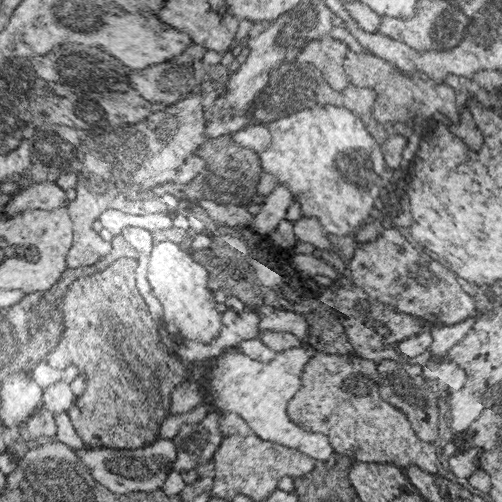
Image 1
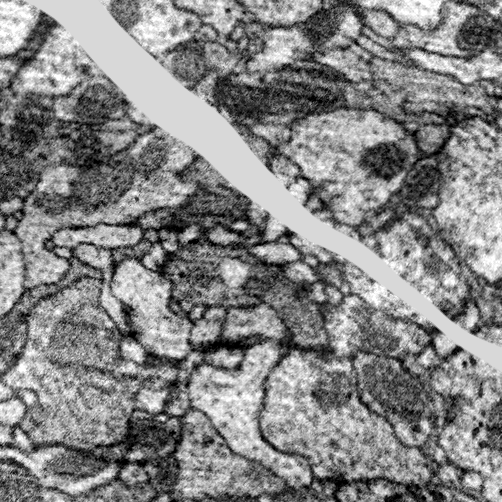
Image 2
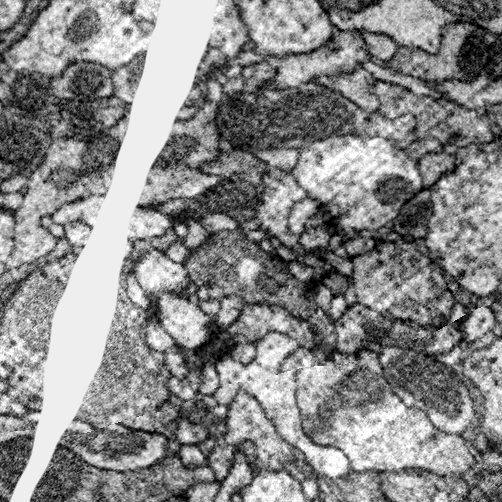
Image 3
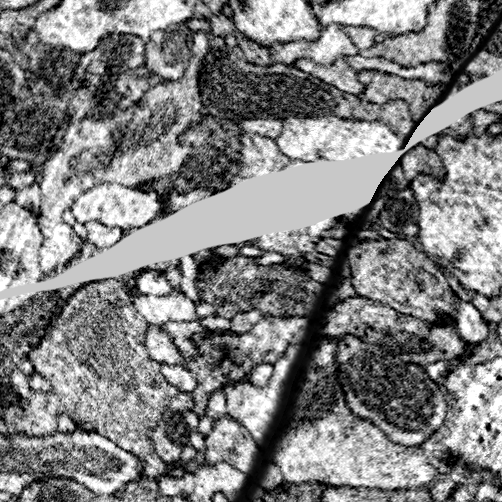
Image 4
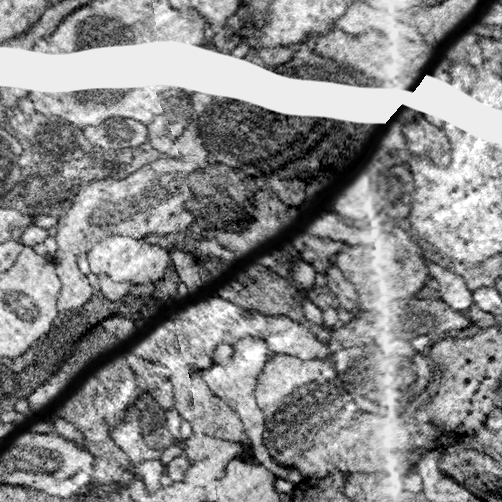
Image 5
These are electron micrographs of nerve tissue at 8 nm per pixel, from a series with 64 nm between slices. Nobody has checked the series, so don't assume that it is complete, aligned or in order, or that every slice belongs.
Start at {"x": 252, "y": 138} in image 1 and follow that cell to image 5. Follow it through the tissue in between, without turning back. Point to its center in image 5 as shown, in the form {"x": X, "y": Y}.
{"x": 292, "y": 194}

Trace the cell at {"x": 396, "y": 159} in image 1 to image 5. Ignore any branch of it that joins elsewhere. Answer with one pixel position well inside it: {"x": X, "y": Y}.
{"x": 422, "y": 137}

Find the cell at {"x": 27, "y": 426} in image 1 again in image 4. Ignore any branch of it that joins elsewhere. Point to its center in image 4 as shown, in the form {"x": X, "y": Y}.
{"x": 103, "y": 373}

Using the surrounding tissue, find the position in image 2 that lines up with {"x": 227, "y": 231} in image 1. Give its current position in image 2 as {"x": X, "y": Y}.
{"x": 228, "y": 252}

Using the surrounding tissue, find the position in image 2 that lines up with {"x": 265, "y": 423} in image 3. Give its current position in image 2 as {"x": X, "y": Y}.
{"x": 219, "y": 437}

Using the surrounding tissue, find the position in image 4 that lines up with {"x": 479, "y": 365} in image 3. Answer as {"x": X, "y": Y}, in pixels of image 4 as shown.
{"x": 461, "y": 376}

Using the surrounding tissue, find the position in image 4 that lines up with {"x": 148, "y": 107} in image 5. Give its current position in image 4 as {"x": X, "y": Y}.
{"x": 147, "y": 22}

